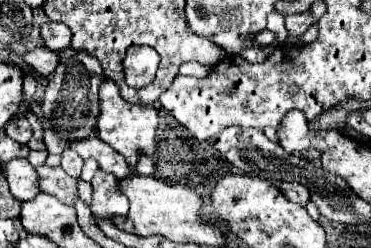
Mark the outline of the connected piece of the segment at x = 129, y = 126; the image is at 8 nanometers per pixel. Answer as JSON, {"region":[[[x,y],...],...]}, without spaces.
{"region":[[[104,80],[100,86],[100,118],[98,118],[98,136],[112,146],[118,154],[126,158],[130,170],[136,168],[140,156],[152,156],[156,150],[156,130],[158,130],[158,112],[154,106],[134,106],[124,102],[116,84],[112,80]]]}

